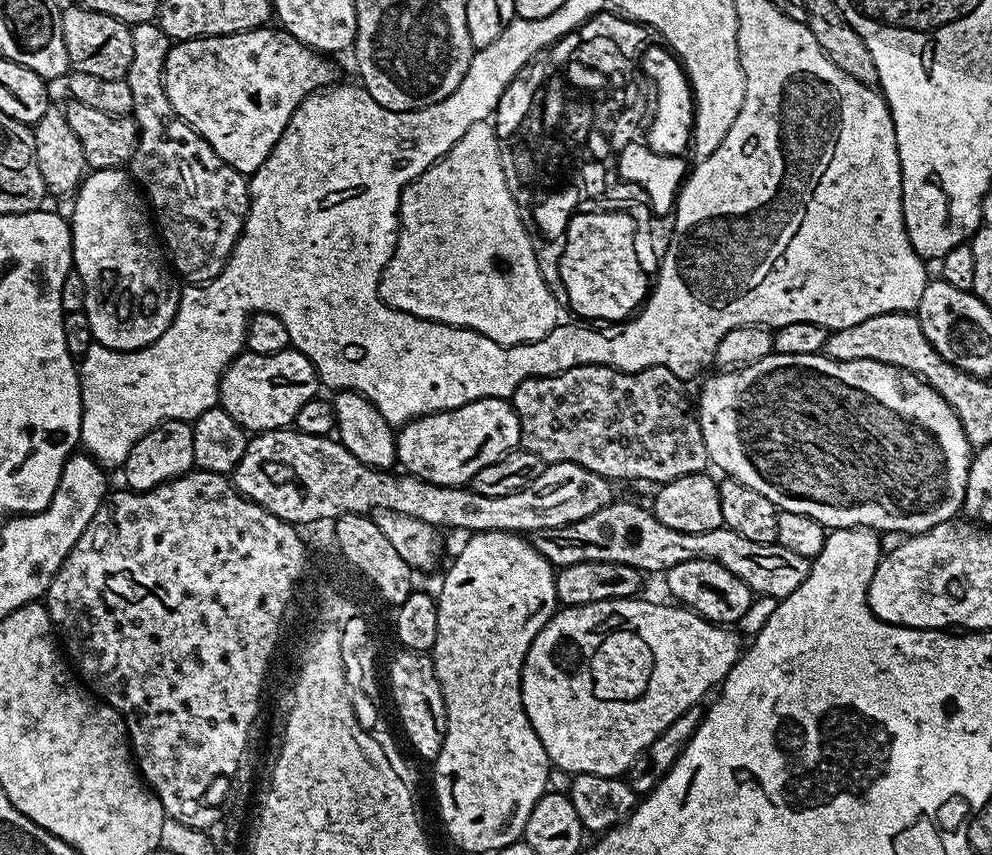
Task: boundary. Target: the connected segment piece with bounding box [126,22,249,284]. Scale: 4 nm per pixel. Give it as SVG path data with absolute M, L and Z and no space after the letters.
M159 23L133 24L131 25L131 30L132 37L134 38L134 58L130 62L130 70L128 71L126 79L130 86L130 94L134 97L134 106L132 107L130 115L132 119L136 121L138 139L136 149L130 161L130 172L137 185L142 189L147 203L154 213L154 224L158 229L159 239L162 241L163 247L170 257L170 264L174 269L175 275L180 278L185 276L185 281L187 281L188 284L206 284L224 269L229 256L232 255L234 246L238 242L238 238L244 233L244 223L248 217L248 180L246 179L245 173L234 170L226 162L222 162L222 158L218 158L218 154L214 154L214 150L211 146L176 113L174 106L170 106L170 98L166 98L166 90L164 89L164 63L168 57L170 41L164 31L160 29Z

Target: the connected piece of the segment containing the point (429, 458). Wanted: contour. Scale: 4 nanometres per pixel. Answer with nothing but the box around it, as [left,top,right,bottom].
[396,399,520,485]

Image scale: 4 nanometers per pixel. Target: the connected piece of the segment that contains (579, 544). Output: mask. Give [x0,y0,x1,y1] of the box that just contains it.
[531,500,812,602]

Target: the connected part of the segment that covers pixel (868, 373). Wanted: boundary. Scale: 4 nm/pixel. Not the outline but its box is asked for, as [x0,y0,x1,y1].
[698,354,974,534]

